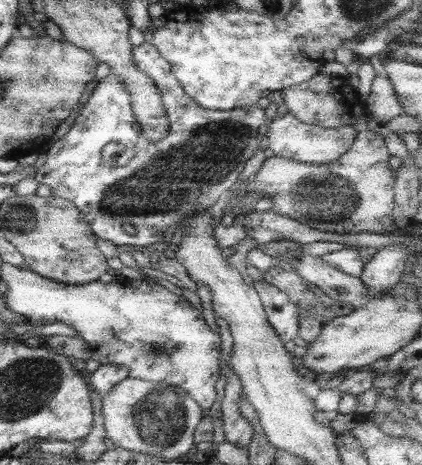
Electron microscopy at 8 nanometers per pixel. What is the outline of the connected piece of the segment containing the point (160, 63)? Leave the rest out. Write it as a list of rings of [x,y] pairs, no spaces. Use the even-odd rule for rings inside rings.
[[[144,42],[133,45],[129,60],[133,68],[144,72],[155,83],[168,120],[168,133],[161,140],[147,140],[140,133],[140,124],[137,124],[130,107],[129,93],[120,77],[110,72],[98,80],[69,131],[45,150],[45,162],[35,169],[32,177],[38,184],[45,184],[54,197],[73,204],[96,240],[105,240],[117,247],[128,245],[147,250],[152,246],[163,245],[161,233],[168,226],[177,228],[184,218],[195,211],[206,210],[226,194],[245,161],[259,148],[256,140],[264,129],[265,115],[257,104],[226,111],[201,108],[182,91],[169,64],[159,56],[152,44]],[[109,142],[115,142],[115,152],[131,150],[131,156],[125,164],[119,166],[115,162],[103,161],[101,148]]]

